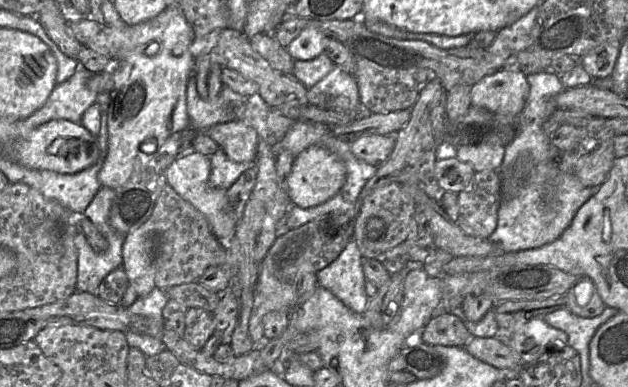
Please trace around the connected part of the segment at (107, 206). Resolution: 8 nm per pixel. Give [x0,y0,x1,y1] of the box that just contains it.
[84,186,126,251]

